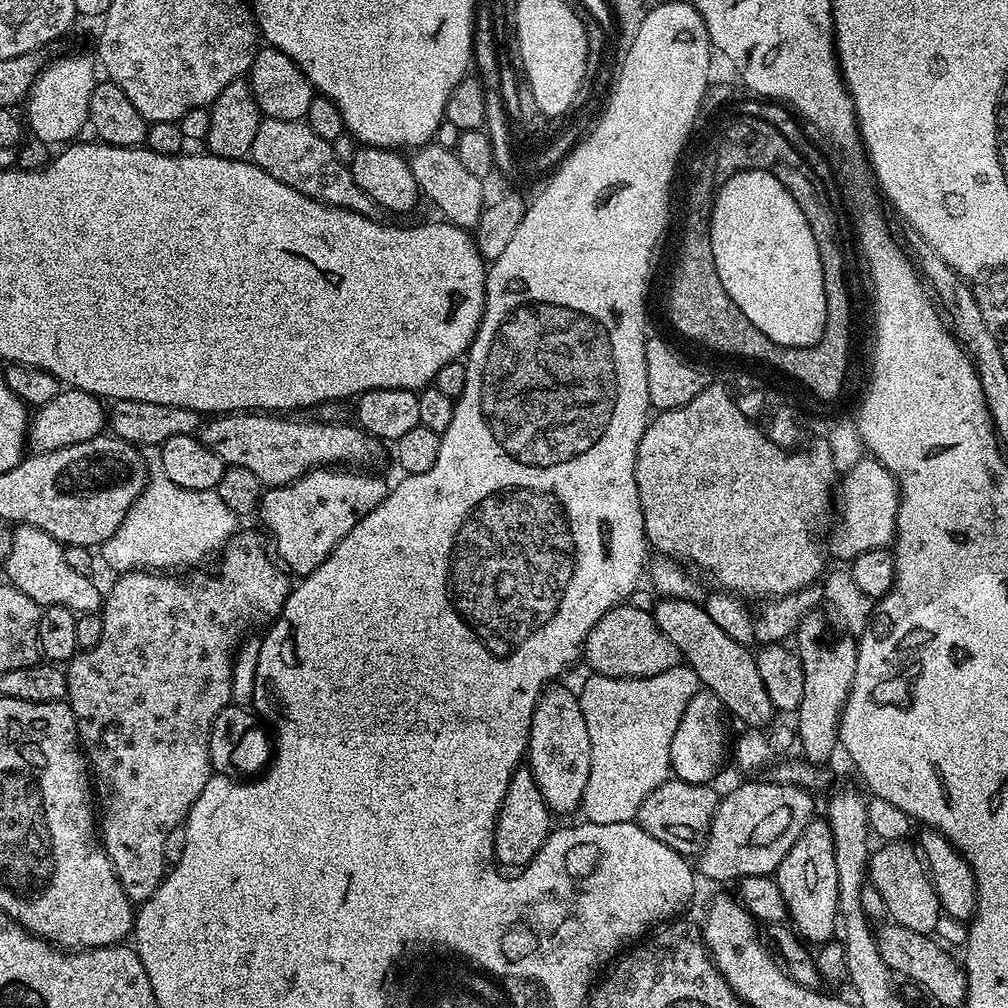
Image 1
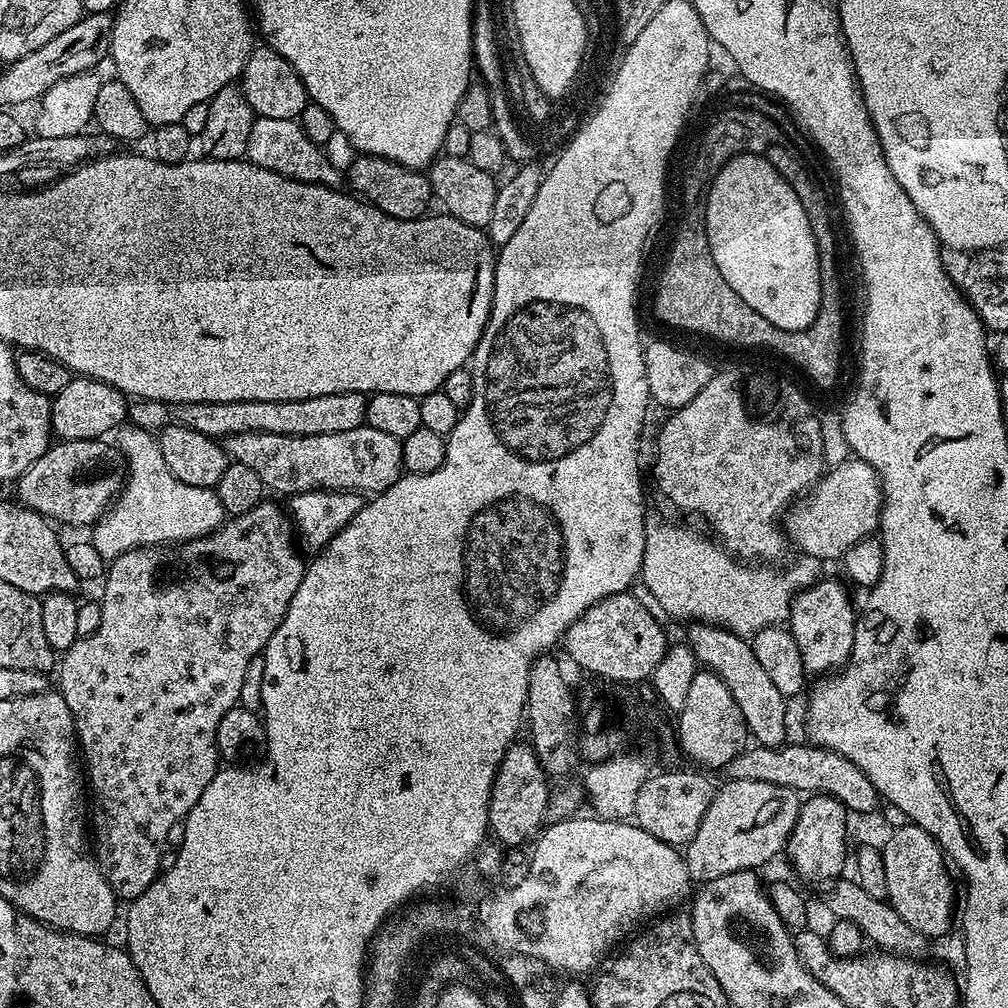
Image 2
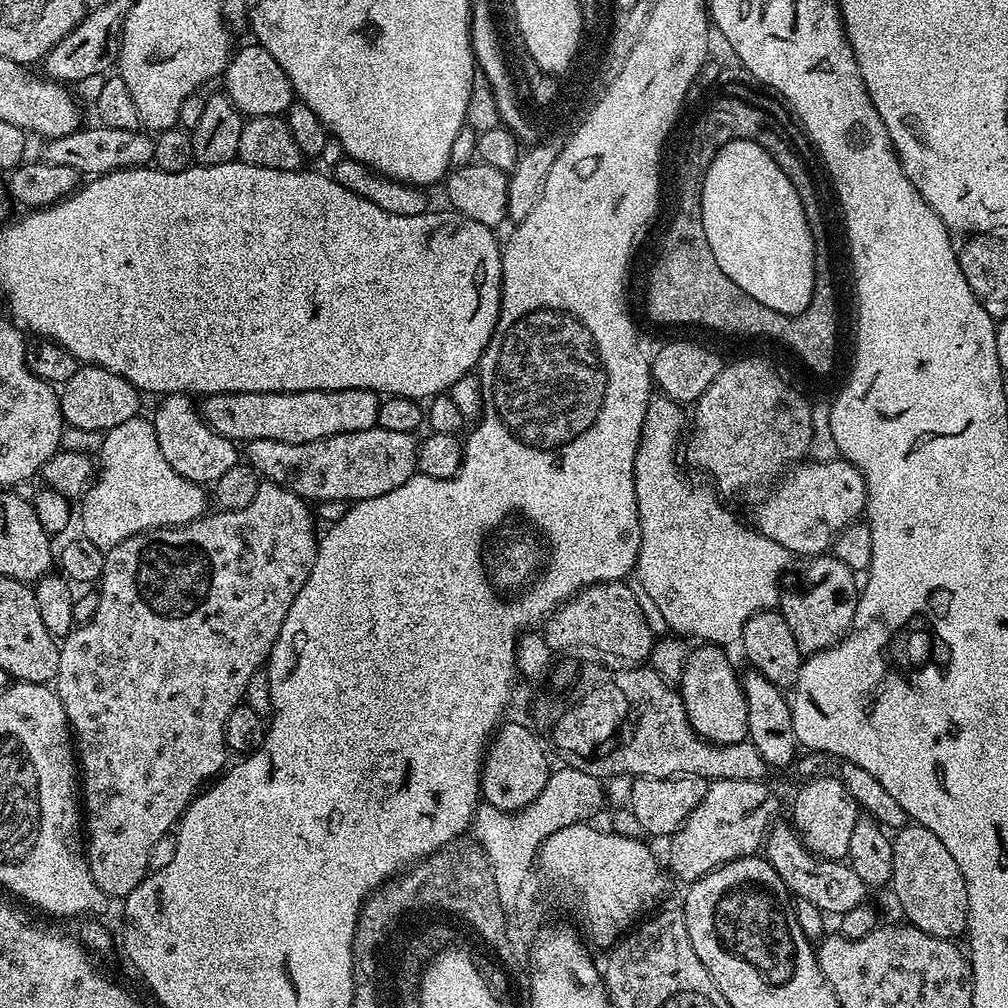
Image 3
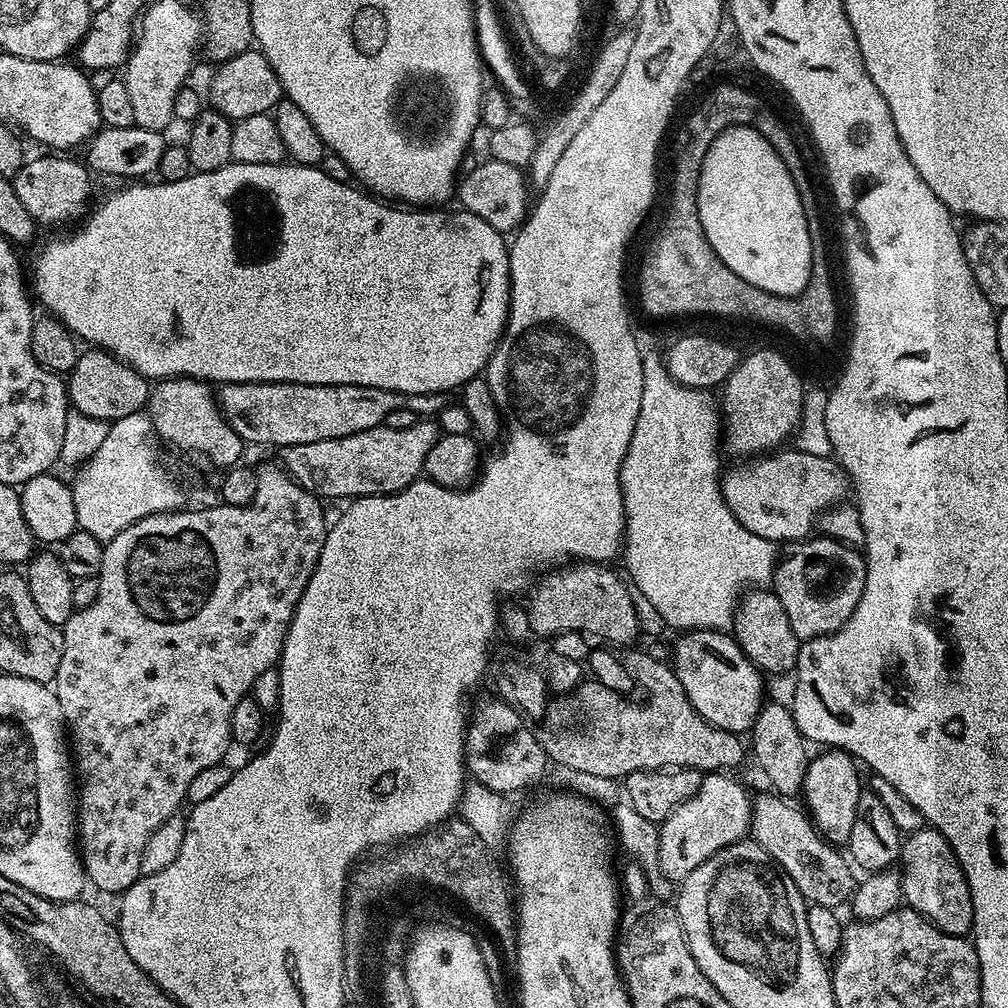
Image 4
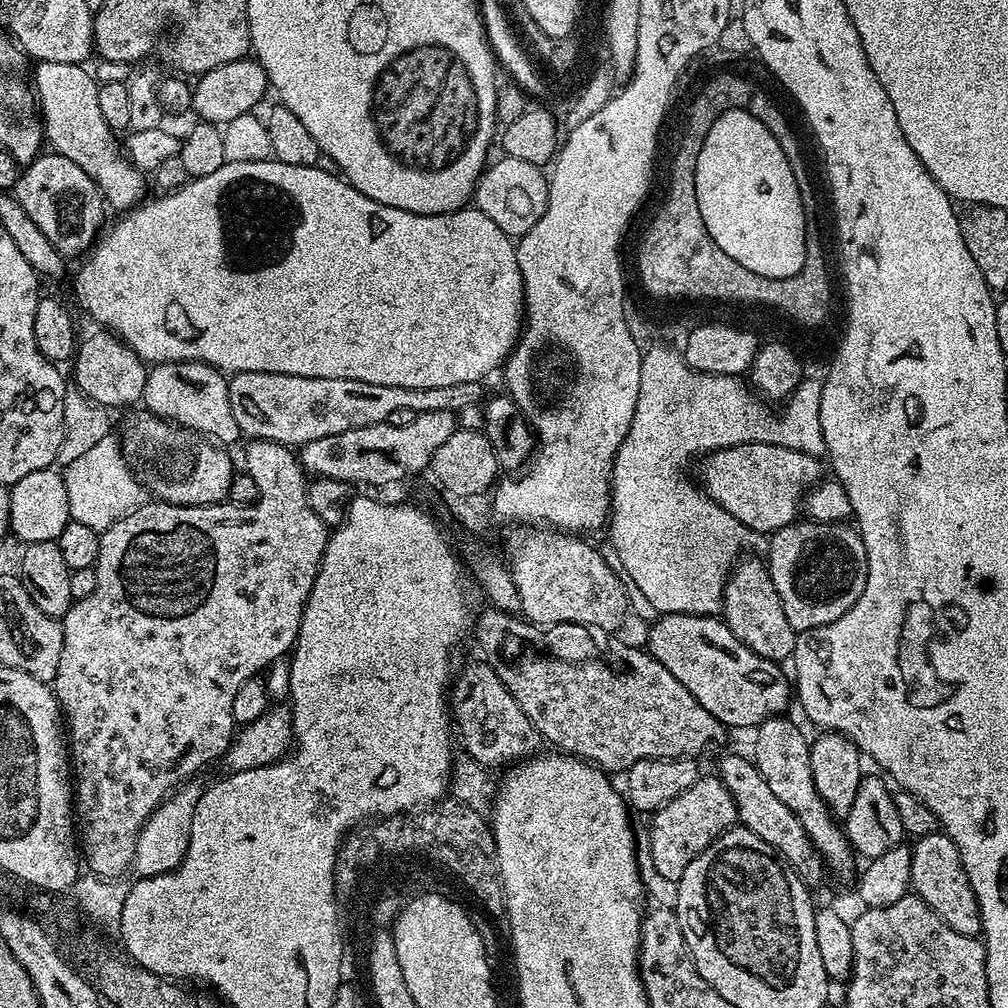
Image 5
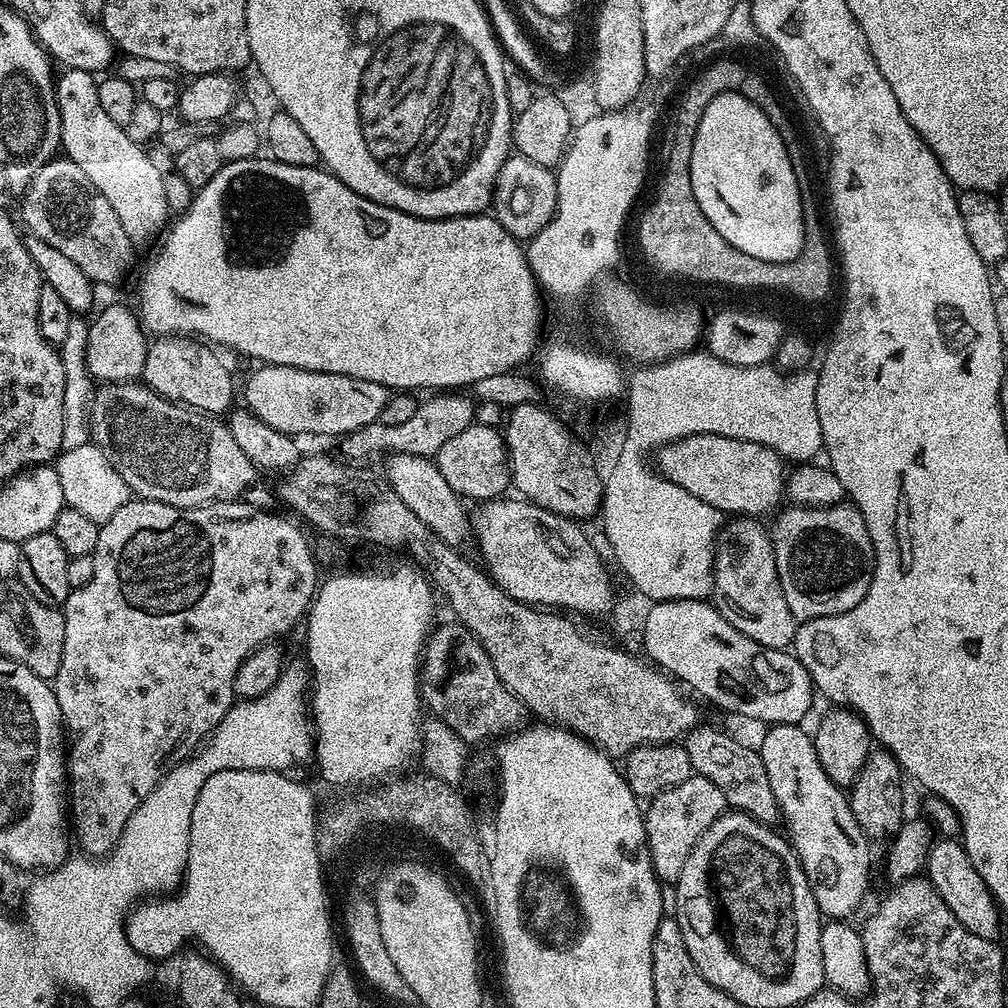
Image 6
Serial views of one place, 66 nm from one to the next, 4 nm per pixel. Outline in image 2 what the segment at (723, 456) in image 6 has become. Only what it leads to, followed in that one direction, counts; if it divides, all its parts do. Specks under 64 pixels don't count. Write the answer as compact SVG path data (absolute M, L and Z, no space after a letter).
M849 458L841 464L829 467L819 482L789 507L782 517L784 535L791 543L793 540L801 548L799 551L803 555L813 556L821 562L839 561L846 554L846 550L850 550L850 546L860 540L869 539L879 529L880 507L883 504L884 493L880 490L880 480L876 477L875 470L864 460Z

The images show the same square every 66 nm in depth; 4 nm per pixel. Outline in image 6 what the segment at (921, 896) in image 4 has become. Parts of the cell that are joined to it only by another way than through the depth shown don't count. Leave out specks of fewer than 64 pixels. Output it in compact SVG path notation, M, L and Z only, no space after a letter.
M940 838L933 843L926 865L926 879L934 886L934 890L938 890L942 902L950 906L950 914L954 914L954 918L958 918L958 922L962 922L962 926L966 926L970 934L978 934L978 938L987 940L999 937L1002 913L996 907L986 882L982 882L978 870L974 870L974 866L968 861L964 845L959 839Z

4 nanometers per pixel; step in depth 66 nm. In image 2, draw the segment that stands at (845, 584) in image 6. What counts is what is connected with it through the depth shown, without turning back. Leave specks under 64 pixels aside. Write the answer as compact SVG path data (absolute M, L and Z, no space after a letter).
M821 578L808 588L801 588L792 598L792 612L786 627L798 642L798 654L802 654L805 673L832 674L844 667L854 646L857 609L852 609L848 592L836 580Z

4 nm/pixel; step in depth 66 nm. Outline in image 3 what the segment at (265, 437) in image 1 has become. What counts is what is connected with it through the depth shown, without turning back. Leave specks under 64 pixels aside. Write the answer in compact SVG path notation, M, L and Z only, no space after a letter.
M375 427L350 434L334 434L314 442L278 442L274 438L249 440L246 460L265 481L288 488L306 501L355 502L398 490L398 486L417 475L417 445L413 433L398 434L398 430Z

